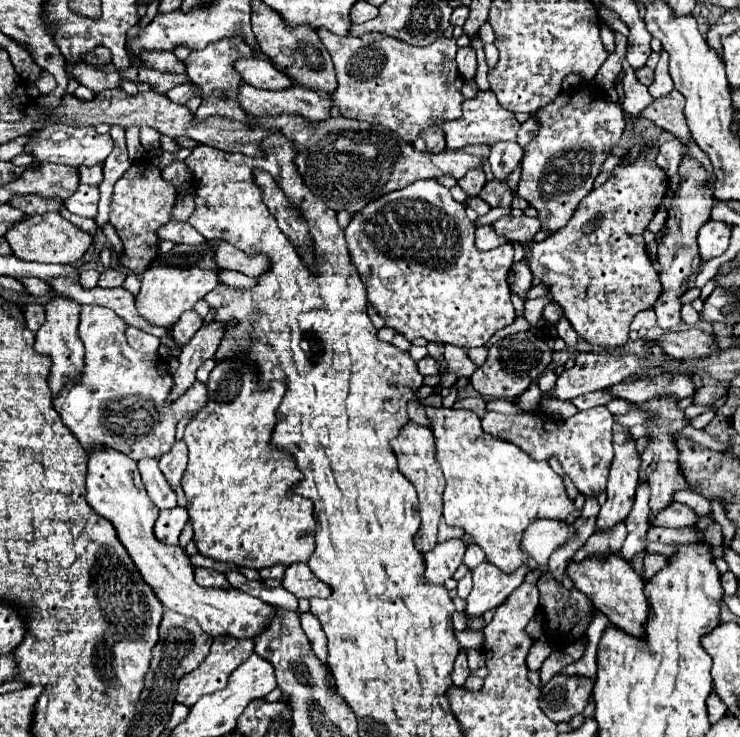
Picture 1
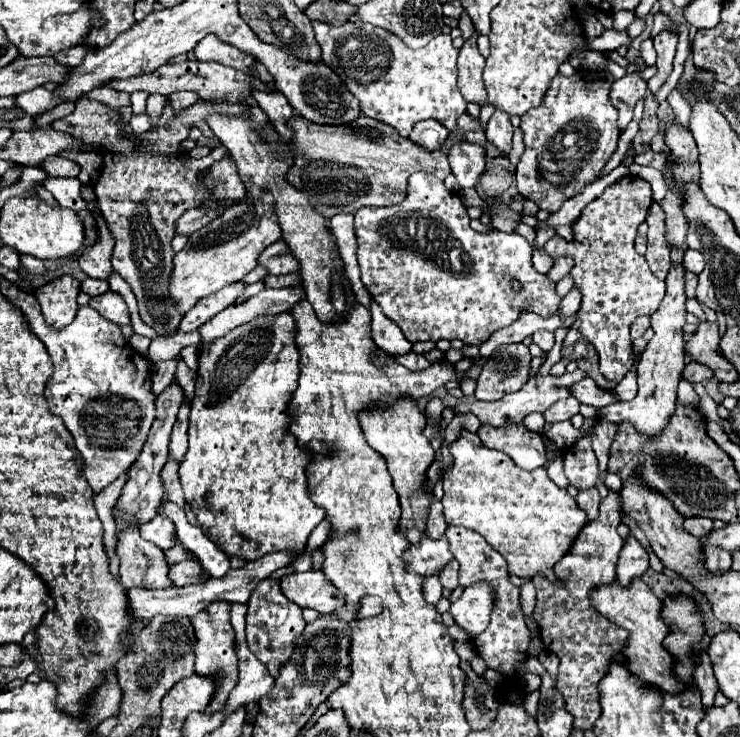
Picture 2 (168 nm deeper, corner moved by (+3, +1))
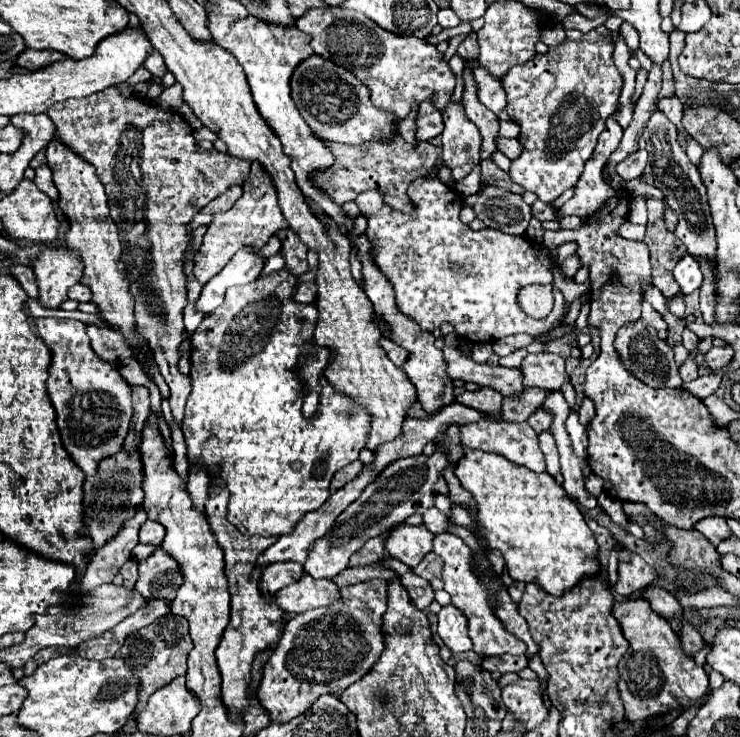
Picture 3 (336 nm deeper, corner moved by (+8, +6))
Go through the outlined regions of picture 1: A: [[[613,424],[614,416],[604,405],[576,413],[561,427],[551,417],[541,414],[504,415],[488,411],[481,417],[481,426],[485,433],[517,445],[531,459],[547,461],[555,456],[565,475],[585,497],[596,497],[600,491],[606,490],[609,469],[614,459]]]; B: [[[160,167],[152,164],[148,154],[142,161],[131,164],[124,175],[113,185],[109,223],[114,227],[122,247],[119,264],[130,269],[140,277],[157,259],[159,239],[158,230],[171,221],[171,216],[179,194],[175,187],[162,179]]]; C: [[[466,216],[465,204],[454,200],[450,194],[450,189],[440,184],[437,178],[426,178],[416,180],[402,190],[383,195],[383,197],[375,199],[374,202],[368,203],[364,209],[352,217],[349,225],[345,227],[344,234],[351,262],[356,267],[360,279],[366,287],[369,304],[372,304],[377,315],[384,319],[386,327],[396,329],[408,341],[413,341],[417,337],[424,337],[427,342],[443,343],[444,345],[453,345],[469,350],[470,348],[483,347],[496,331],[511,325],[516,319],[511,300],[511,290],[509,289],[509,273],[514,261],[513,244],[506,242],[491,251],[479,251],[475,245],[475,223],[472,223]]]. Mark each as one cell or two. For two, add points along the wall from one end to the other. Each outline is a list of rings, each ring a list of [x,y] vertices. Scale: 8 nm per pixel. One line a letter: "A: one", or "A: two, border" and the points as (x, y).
A: one
B: one
C: one

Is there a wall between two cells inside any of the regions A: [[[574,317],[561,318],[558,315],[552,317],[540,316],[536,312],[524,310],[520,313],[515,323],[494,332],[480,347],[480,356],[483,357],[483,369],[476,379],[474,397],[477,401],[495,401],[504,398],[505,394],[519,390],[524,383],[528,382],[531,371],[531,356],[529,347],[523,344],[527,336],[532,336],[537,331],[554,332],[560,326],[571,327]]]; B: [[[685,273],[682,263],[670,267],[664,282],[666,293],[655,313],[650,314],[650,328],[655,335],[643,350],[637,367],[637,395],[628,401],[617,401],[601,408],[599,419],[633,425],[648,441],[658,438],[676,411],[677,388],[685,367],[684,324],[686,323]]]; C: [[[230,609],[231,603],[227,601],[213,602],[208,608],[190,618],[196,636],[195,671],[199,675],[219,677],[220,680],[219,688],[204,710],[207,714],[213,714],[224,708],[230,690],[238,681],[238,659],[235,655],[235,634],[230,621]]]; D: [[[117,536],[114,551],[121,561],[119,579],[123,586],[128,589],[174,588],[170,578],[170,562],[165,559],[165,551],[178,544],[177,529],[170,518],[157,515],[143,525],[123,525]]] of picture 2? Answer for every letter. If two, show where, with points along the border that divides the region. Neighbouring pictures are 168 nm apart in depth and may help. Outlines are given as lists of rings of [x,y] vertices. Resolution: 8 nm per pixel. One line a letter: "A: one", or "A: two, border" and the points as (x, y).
A: two, border (522, 343), (517, 341), (501, 344), (483, 360)
B: one
C: one
D: two, border (140, 525), (139, 533), (164, 551)

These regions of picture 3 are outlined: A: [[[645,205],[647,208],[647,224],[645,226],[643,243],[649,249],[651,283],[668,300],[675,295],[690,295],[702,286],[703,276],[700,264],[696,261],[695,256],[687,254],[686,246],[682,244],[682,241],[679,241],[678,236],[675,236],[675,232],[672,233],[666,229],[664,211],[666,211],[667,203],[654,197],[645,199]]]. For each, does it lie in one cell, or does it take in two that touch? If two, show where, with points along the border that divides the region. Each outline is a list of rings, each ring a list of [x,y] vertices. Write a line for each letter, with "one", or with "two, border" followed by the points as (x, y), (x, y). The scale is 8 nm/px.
A: two, border (687, 254), (674, 266), (671, 272), (680, 293)

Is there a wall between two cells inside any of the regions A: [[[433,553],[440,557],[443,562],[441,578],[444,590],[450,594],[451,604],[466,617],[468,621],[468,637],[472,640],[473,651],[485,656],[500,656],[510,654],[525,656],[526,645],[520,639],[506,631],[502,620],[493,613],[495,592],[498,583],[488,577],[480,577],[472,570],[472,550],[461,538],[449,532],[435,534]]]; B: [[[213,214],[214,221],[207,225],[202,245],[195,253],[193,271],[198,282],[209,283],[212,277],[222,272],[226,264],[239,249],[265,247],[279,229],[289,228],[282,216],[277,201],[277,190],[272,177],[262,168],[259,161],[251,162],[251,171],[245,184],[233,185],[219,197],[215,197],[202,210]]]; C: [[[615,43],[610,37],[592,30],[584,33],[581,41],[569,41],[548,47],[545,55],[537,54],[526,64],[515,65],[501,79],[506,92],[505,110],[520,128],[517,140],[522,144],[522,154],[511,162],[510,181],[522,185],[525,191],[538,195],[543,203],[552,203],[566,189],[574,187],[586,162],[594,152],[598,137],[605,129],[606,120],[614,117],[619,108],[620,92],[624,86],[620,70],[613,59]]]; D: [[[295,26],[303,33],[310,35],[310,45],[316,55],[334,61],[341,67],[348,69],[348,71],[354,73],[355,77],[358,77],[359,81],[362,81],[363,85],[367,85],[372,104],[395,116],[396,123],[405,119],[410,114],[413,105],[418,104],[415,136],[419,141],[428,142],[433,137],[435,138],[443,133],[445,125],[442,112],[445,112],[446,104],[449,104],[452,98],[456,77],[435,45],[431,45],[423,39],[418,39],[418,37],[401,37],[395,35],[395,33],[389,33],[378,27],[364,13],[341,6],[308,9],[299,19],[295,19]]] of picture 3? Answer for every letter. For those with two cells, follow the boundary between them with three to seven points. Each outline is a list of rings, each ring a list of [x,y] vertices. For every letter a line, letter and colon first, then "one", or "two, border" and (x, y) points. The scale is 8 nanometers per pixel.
A: one
B: two, border (242, 185), (241, 194), (231, 207), (213, 214)
C: one
D: two, border (418, 104), (424, 99), (428, 99), (441, 112)

